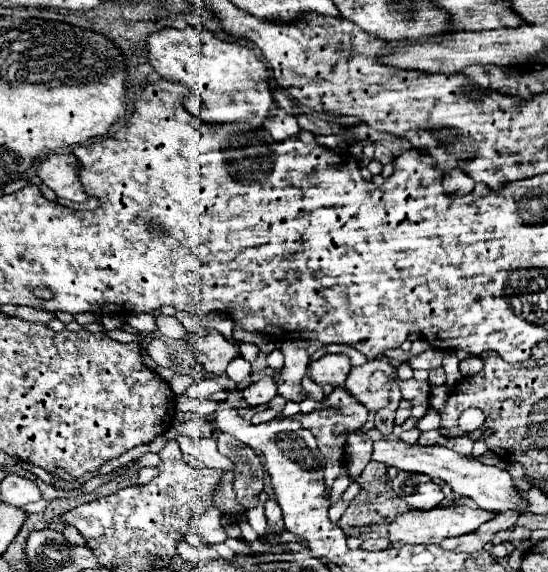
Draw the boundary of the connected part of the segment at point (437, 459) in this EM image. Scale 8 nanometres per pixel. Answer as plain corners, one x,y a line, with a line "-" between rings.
368,430
368,438
374,442
374,460
394,466
404,472
420,472
428,474
430,478
442,478
454,494
458,496
468,496
472,498
480,508
492,510
492,512
504,512
504,510
516,510
516,512
526,512
528,500
520,496
520,490
514,486
514,478
510,476
508,470
498,468
498,466
484,466
470,456
456,454
444,446
420,446
420,444
406,444
400,438
388,436
382,438
378,430

